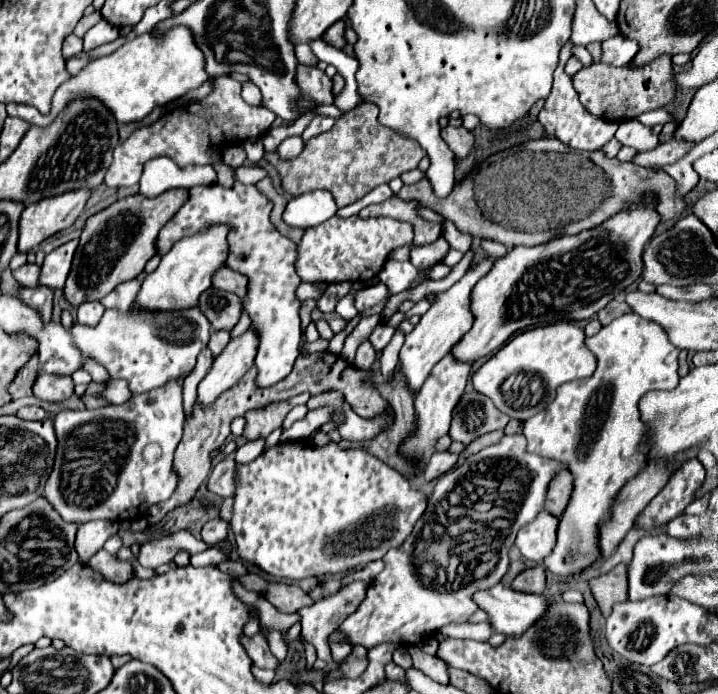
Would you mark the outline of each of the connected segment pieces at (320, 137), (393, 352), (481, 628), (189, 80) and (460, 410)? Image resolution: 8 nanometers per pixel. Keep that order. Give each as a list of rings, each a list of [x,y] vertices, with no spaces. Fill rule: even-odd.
[[[361,102],[359,106],[355,106],[353,110],[345,112],[341,118],[337,118],[335,126],[329,130],[329,132],[323,132],[323,134],[317,134],[313,136],[309,142],[305,142],[303,146],[303,152],[293,158],[293,160],[281,160],[277,152],[265,152],[263,156],[271,166],[275,166],[275,170],[279,172],[279,178],[281,178],[281,186],[287,194],[291,196],[301,196],[305,192],[311,192],[311,190],[327,190],[333,194],[335,202],[339,208],[347,206],[347,204],[353,204],[355,200],[363,198],[369,190],[373,190],[375,186],[379,184],[387,184],[391,182],[393,178],[401,176],[403,172],[407,170],[413,170],[417,168],[419,160],[425,158],[425,152],[423,148],[419,146],[417,140],[413,138],[407,138],[387,126],[383,126],[379,122],[379,108],[371,102]]]
[[[397,328],[397,332],[393,334],[393,340],[389,342],[389,346],[381,352],[381,356],[379,356],[379,362],[381,362],[381,374],[383,374],[383,378],[389,382],[391,380],[391,370],[395,368],[395,364],[397,364],[397,358],[399,358],[399,350],[401,350],[401,346],[403,346],[403,332]]]
[[[481,622],[481,624],[449,624],[449,626],[439,628],[437,634],[447,636],[447,638],[471,638],[471,640],[487,642],[491,636],[491,626],[487,622]]]
[[[175,26],[163,36],[145,32],[117,48],[113,54],[101,56],[87,64],[87,68],[83,68],[77,76],[59,86],[51,100],[49,114],[41,114],[27,104],[7,104],[7,114],[27,120],[33,126],[47,126],[65,108],[65,102],[71,96],[99,96],[99,100],[103,100],[107,108],[115,112],[119,124],[129,124],[143,120],[153,108],[163,106],[193,88],[199,88],[207,80],[209,74],[205,72],[205,56],[195,44],[193,32],[187,26]]]
[[[471,390],[461,396],[457,410],[453,410],[449,438],[455,442],[469,444],[477,436],[483,436],[493,430],[503,430],[507,422],[509,418],[499,414],[499,410],[493,408],[487,396]]]

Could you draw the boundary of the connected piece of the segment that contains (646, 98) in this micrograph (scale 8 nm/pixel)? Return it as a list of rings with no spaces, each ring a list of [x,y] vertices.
[[[661,54],[653,62],[645,66],[631,66],[625,64],[621,68],[613,68],[609,64],[591,64],[577,72],[573,76],[573,86],[579,94],[581,104],[593,114],[593,116],[605,116],[605,120],[619,122],[629,120],[633,116],[639,116],[649,110],[657,110],[665,104],[669,104],[675,96],[675,86],[671,84],[671,56]]]

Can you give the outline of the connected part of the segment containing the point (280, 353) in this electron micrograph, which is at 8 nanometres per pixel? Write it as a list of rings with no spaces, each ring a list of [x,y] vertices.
[[[235,182],[231,188],[223,188],[219,184],[211,186],[195,186],[189,190],[189,200],[181,206],[181,210],[167,222],[167,226],[159,232],[157,250],[159,254],[167,254],[169,248],[183,236],[191,236],[215,222],[225,222],[233,230],[229,232],[229,256],[227,266],[231,270],[243,272],[249,278],[247,298],[243,300],[243,310],[249,312],[253,320],[253,328],[259,332],[261,344],[257,350],[255,366],[257,378],[255,384],[259,388],[269,388],[283,380],[295,364],[295,358],[301,352],[301,324],[299,324],[299,306],[295,300],[295,288],[299,286],[299,276],[295,272],[295,242],[281,236],[275,226],[269,222],[269,212],[273,202],[267,200],[255,186],[245,186]]]

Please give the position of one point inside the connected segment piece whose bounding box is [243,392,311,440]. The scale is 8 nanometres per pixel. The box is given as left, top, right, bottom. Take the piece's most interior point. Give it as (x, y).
(260, 423)

